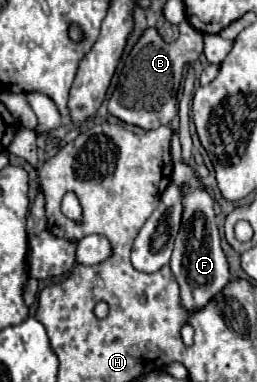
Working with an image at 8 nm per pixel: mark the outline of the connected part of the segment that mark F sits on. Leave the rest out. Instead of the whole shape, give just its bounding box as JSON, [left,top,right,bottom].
[171,161,229,311]

